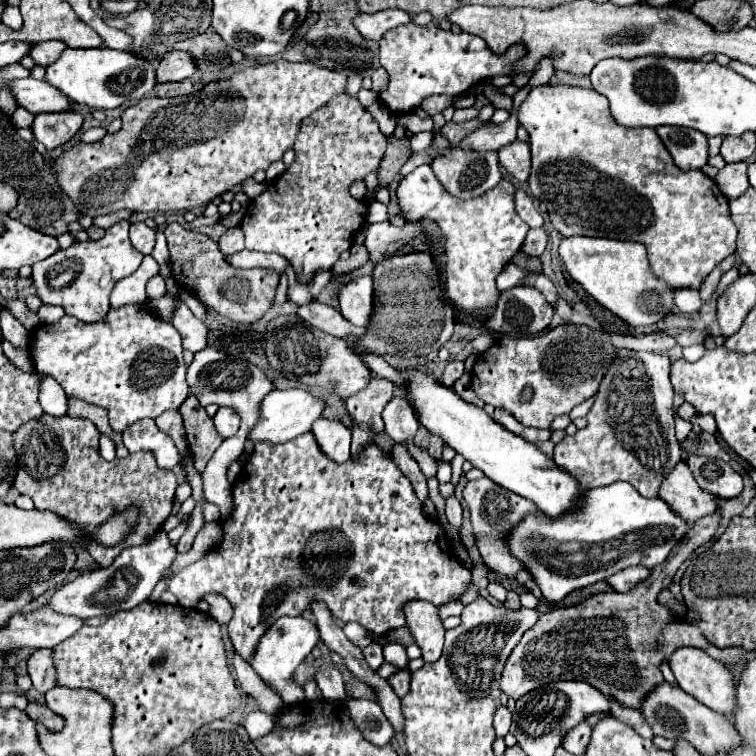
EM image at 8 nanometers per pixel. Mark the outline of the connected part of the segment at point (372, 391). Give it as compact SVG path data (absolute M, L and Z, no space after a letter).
M372 379L362 391L358 391L356 395L352 395L350 399L346 399L346 409L350 411L350 415L356 419L356 427L352 427L352 457L358 455L358 451L372 441L374 433L384 431L384 423L382 423L382 409L384 405L392 399L394 393L394 385L388 379Z

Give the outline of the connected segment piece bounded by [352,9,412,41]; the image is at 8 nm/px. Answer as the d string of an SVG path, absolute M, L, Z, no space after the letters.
M384 9L384 11L378 11L378 13L372 13L372 15L366 15L366 13L360 13L354 17L354 27L360 31L360 35L364 39L372 39L372 41L378 41L388 29L392 27L398 27L398 25L406 25L410 23L410 15L400 11L400 9Z

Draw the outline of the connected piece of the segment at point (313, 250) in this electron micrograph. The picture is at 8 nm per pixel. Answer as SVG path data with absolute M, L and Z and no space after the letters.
M344 93L334 97L326 107L308 115L302 121L300 133L296 135L294 141L294 153L296 153L294 163L288 165L278 179L270 181L266 191L260 197L252 199L248 205L248 213L240 223L240 229L246 235L246 249L278 253L286 257L292 263L296 275L300 275L298 281L302 283L308 283L312 279L312 273L320 269L330 269L338 261L340 253L350 249L354 235L366 223L366 211L368 211L366 201L354 199L348 189L352 181L364 179L370 171L378 169L386 145L388 139L386 135L382 135L378 123L368 113L368 109L364 109L358 99L348 97Z

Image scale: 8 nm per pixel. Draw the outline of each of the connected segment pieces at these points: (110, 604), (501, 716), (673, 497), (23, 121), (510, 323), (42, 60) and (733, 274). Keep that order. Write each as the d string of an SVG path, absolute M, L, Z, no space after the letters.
M160 531L150 543L130 547L124 553L120 553L110 567L106 569L100 567L100 569L82 573L74 581L66 583L44 603L44 607L52 609L54 613L74 615L80 619L114 615L118 611L132 609L150 599L156 583L162 579L162 573L172 565L174 559L176 559L176 545L172 545L166 531Z
M500 705L494 715L494 729L496 729L498 737L506 737L508 729L510 729L510 719L512 719L512 713L508 711L508 707Z
M680 461L668 477L664 477L658 493L680 517L694 525L696 519L710 515L718 507L718 499L710 493L704 493L698 483L694 481L688 465Z
M16 109L16 113L12 115L12 123L16 127L30 127L32 121L34 121L34 115L28 113L26 109Z
M530 287L502 291L496 311L488 317L488 327L510 337L538 335L550 327L554 309L544 295Z
M44 41L44 43L36 43L34 49L30 51L30 57L38 63L38 65L50 65L54 63L62 51L66 51L66 43L64 41Z
M733 267L730 271L726 272L720 279L717 293L722 295L725 289L739 277L739 272L736 267Z

